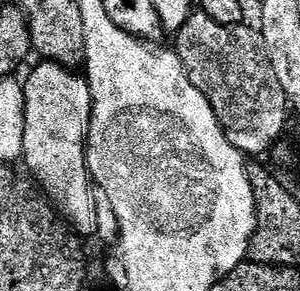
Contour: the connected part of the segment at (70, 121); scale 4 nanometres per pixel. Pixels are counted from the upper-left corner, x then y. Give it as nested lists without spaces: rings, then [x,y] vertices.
[[[45,62],[46,64],[38,64],[30,72],[30,77],[25,77],[24,87],[26,89],[26,121],[24,122],[24,146],[22,147],[22,154],[24,157],[24,164],[30,167],[29,175],[33,177],[39,188],[46,193],[47,197],[56,205],[61,217],[83,238],[97,237],[98,223],[96,222],[96,202],[94,201],[96,192],[92,187],[90,179],[90,171],[86,165],[86,135],[90,129],[90,115],[92,114],[92,98],[90,97],[90,86],[86,83],[85,75],[76,73],[67,65],[57,64],[55,62]]]

